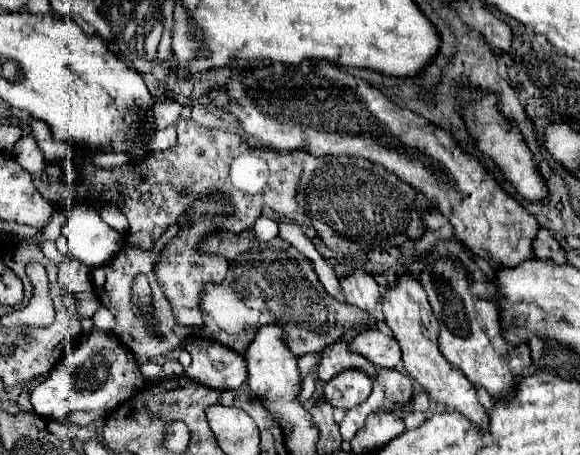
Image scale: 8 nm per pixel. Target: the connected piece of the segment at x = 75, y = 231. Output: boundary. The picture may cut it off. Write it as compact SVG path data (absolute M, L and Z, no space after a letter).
M80 203L72 211L67 212L67 221L62 228L62 234L70 245L70 253L78 257L84 265L88 265L90 269L108 263L124 245L124 235L120 235L116 229L104 223L98 211L94 209L94 205L88 205L88 203Z

